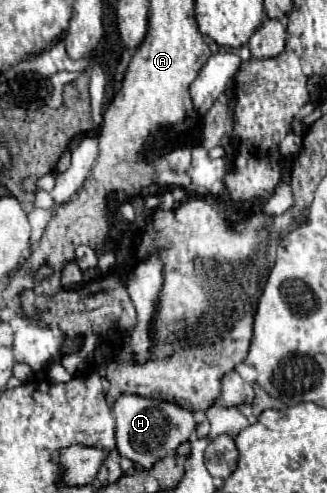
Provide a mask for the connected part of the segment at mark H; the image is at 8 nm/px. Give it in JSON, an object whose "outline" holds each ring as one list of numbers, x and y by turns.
{"outline":[[123,394,113,404,115,414,115,438,117,438,117,450,121,456,129,458,137,466,149,470,155,462,163,460,169,452,177,450,179,444,187,442,189,436,195,432,195,420,193,412,161,400,149,400,143,396,131,396]]}

